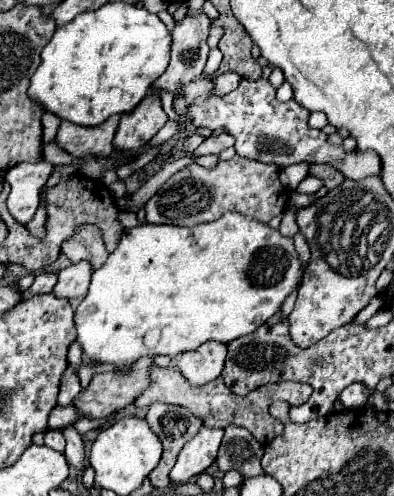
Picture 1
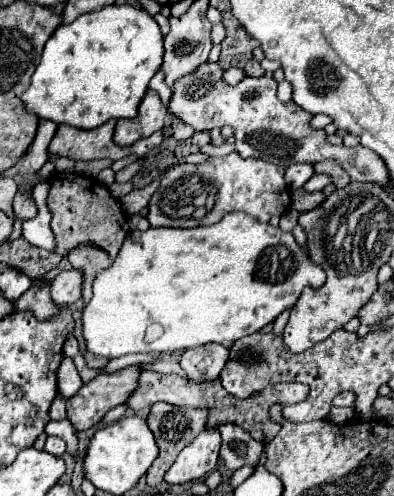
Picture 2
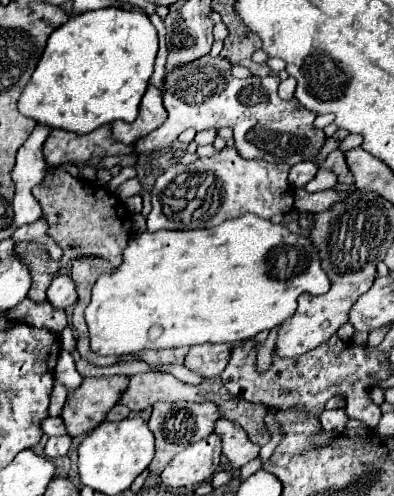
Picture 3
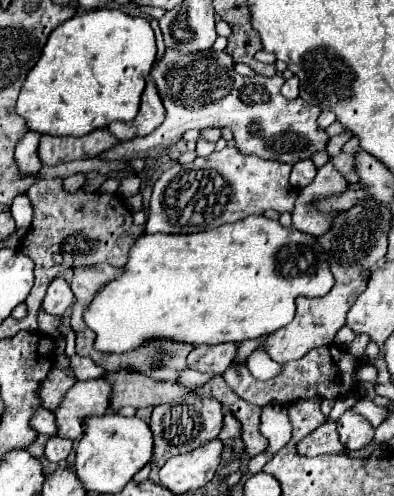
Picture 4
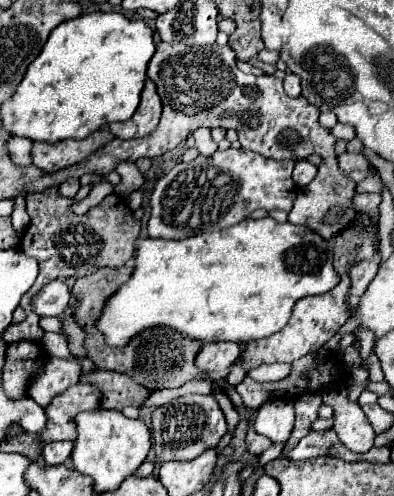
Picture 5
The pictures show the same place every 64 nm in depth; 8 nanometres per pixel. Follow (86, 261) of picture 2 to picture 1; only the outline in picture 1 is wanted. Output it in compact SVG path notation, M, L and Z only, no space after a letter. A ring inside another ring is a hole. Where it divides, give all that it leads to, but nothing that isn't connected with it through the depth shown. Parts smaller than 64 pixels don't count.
M96 226L80 228L72 240L64 242L62 248L62 254L70 258L70 262L76 264L80 260L88 260L92 270L104 266L104 260L108 258L108 250L100 240L100 232L96 230Z

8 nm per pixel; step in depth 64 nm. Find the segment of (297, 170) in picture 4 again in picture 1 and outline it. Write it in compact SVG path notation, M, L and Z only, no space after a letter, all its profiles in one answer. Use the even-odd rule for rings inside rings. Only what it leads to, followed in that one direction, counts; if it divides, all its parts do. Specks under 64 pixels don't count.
M294 164L294 166L286 166L280 170L280 180L286 188L296 190L298 184L308 176L308 164Z

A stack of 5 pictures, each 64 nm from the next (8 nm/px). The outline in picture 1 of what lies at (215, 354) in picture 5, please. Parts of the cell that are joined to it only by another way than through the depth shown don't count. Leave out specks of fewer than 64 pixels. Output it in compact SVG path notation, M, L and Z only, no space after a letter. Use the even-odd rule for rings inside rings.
M206 342L196 350L184 352L178 360L178 370L192 386L202 386L216 380L224 368L226 346L220 342Z

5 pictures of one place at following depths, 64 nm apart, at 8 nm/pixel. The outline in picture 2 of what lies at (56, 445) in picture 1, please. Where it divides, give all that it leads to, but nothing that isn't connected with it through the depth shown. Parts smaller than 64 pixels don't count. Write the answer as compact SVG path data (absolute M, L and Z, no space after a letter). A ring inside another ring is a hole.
M48 436L44 450L46 450L48 454L52 454L52 456L62 456L62 454L66 452L66 442L64 442L62 438L56 438L56 436Z

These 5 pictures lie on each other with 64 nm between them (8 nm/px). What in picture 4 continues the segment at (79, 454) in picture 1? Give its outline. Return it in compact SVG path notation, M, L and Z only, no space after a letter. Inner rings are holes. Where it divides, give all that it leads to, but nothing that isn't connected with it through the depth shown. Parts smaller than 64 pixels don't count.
M34 408L34 416L32 416L30 424L38 434L46 434L46 436L52 436L52 432L56 428L54 414L48 412L46 408Z

